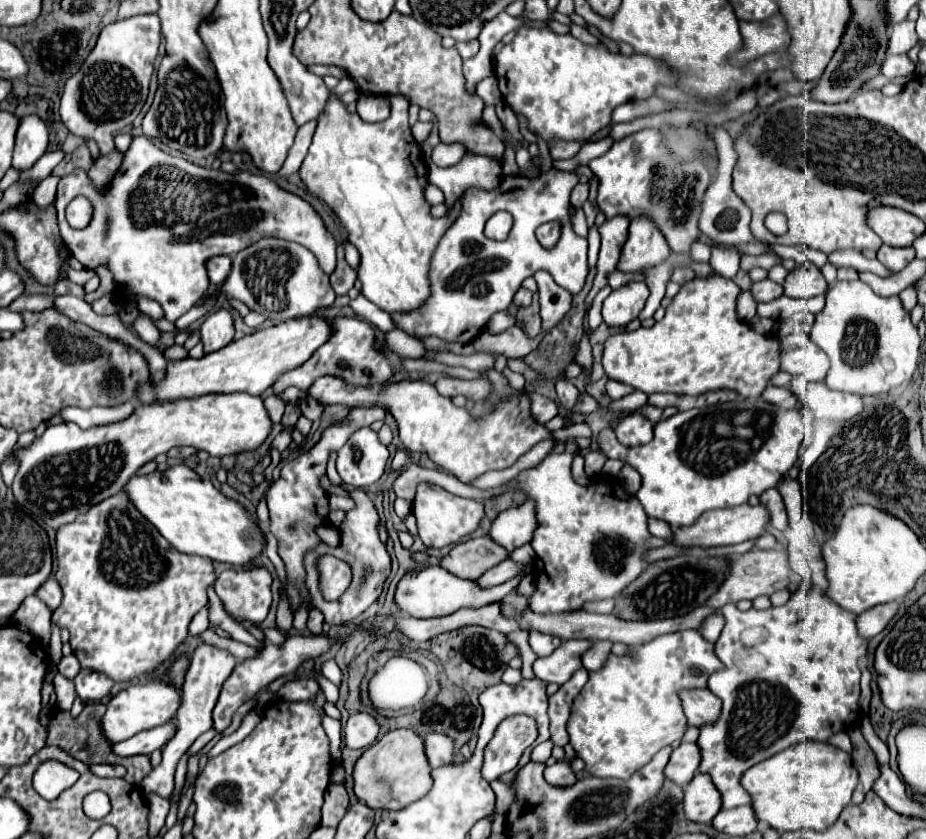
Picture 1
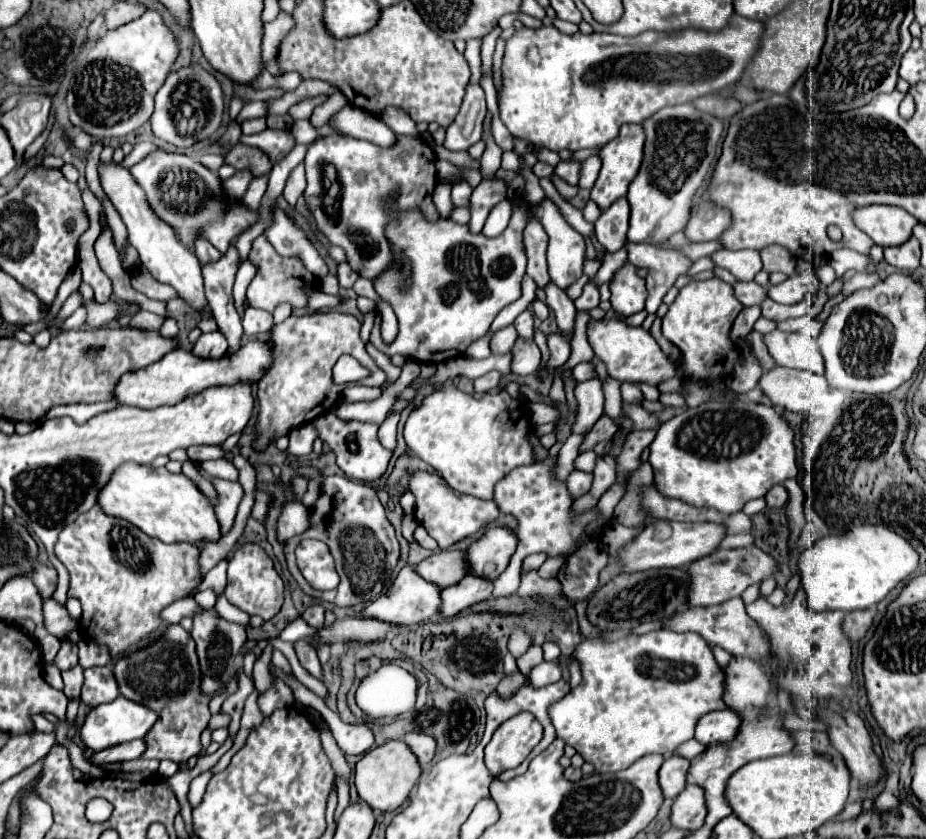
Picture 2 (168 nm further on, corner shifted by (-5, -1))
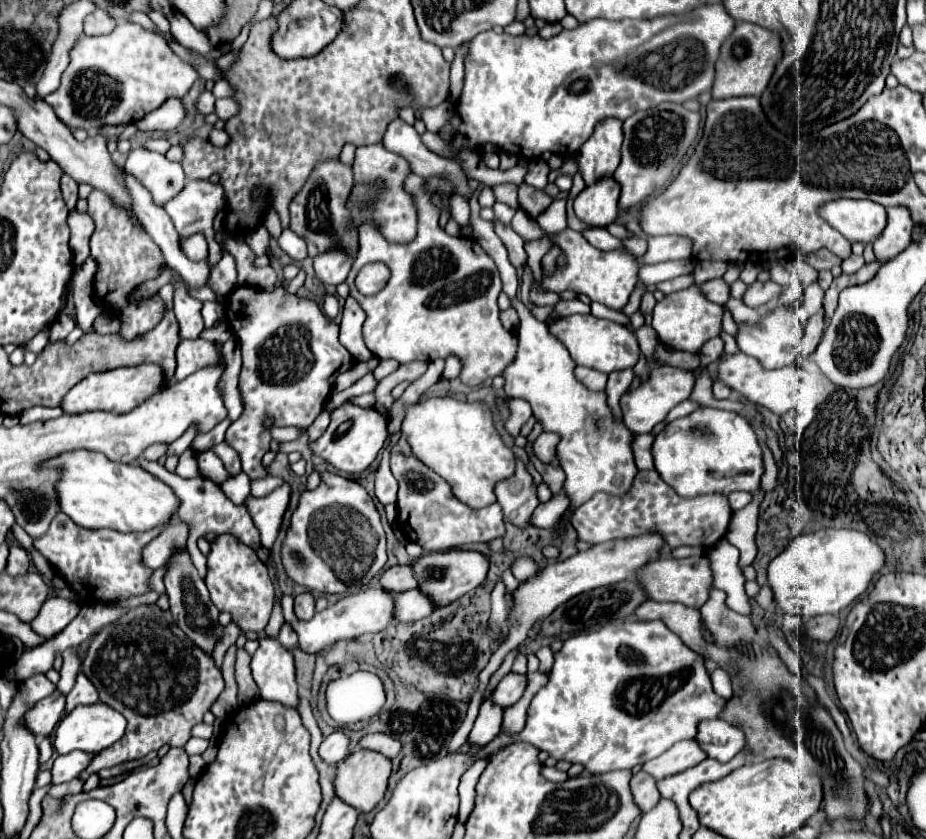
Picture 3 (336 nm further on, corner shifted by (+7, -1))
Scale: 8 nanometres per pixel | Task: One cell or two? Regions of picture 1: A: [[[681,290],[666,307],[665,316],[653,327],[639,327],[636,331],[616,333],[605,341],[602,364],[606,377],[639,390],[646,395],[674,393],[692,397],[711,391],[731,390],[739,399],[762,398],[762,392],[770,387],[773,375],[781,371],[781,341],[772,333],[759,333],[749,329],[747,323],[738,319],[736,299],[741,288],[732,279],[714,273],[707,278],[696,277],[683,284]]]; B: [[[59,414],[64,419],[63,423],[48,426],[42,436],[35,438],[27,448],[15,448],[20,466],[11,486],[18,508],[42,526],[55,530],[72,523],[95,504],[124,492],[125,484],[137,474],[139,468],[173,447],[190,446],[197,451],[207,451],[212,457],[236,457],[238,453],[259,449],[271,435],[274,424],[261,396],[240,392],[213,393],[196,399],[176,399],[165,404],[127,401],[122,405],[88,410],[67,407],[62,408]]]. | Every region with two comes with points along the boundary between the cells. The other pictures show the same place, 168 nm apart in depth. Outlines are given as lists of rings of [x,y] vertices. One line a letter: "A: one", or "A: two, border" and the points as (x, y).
A: one
B: two, border (137, 403), (133, 412), (117, 422), (84, 429), (74, 422), (64, 422)

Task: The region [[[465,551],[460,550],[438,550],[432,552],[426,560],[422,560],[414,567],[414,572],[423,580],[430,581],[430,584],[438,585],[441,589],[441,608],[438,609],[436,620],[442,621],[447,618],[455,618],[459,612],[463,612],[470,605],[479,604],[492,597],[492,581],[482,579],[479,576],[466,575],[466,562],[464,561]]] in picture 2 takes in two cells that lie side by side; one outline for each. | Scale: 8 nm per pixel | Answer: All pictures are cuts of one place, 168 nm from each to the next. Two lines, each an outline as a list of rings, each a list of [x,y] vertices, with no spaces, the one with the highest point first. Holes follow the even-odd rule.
[[[438,550],[414,567],[414,572],[438,589],[458,584],[466,575],[465,551]]]
[[[467,575],[458,584],[441,588],[441,608],[436,620],[455,618],[470,605],[489,600],[493,596],[492,583],[479,576]]]

